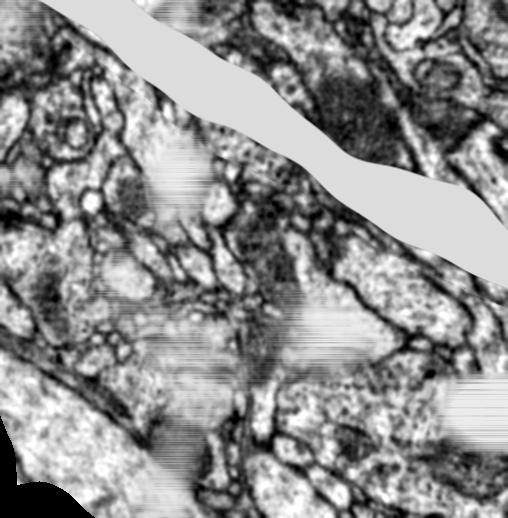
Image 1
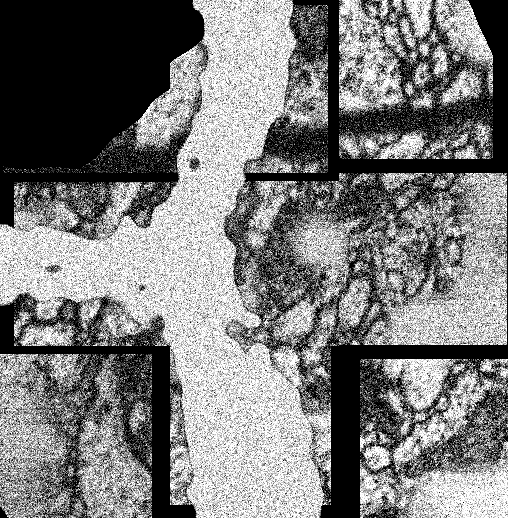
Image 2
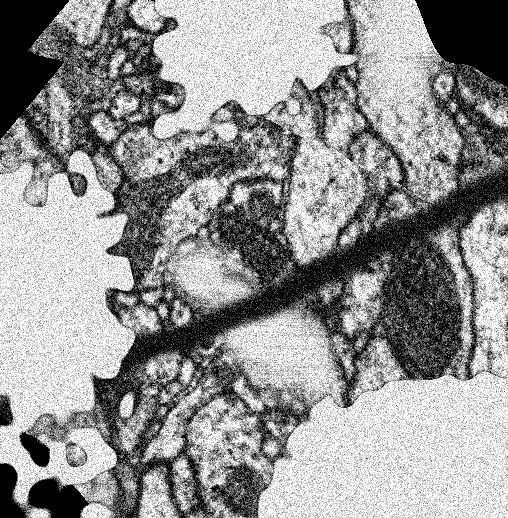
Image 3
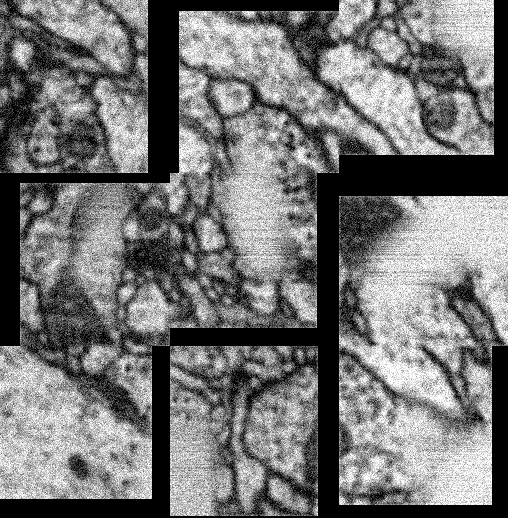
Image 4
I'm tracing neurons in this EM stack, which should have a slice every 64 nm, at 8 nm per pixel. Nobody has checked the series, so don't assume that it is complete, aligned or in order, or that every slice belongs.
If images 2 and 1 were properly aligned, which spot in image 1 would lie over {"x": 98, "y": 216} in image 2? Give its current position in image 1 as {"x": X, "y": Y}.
{"x": 415, "y": 77}

